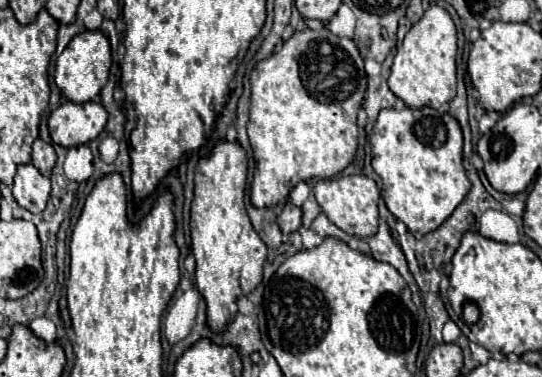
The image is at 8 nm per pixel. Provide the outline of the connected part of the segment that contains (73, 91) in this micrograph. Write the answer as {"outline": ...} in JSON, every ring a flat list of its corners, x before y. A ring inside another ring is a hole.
{"outline":[[83,31,71,39,71,43,63,49,55,63,55,83,61,93,73,103,85,103,99,95,103,85,109,79,111,69,111,47,109,39,97,31]]}

